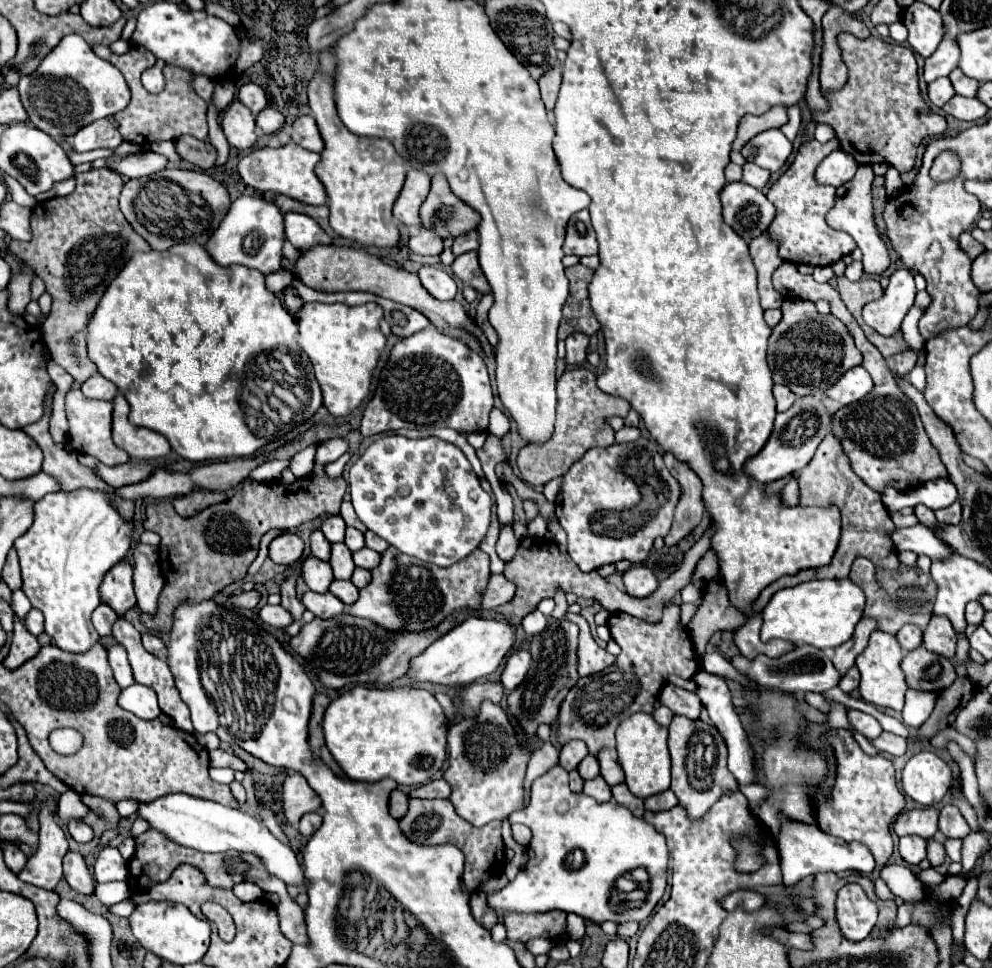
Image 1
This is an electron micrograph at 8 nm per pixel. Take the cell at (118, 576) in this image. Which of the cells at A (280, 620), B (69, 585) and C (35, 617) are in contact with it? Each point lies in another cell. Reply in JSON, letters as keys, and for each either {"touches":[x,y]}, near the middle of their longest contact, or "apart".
{"A":"apart","B":{"touches":[104,576]},"C":"apart"}

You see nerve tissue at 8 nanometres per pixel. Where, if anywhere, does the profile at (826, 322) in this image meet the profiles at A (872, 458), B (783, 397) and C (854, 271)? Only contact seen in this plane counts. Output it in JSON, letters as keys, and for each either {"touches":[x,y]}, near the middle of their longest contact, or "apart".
{"A":{"touches":[851,336]},"B":{"touches":[788,387]},"C":"apart"}

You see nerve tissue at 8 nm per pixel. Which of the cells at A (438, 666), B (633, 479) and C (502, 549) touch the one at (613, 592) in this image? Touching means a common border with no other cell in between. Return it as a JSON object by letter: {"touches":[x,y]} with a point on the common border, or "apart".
{"A":{"touches":[487,617]},"B":{"touches":[577,564]},"C":{"touches":[515,551]}}

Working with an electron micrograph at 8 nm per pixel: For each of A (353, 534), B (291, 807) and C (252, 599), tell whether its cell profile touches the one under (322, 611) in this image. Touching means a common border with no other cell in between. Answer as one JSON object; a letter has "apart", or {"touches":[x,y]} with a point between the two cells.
{"A":"apart","B":"apart","C":"apart"}

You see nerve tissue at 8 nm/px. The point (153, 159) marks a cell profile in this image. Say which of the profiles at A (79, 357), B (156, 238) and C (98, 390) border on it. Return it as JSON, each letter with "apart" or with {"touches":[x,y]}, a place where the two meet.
{"A":{"touches":[113,172]},"B":{"touches":[149,174]},"C":"apart"}

